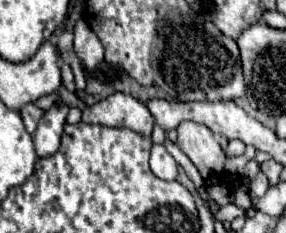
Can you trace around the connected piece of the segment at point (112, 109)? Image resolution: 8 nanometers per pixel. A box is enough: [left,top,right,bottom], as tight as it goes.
[83,92,155,138]

